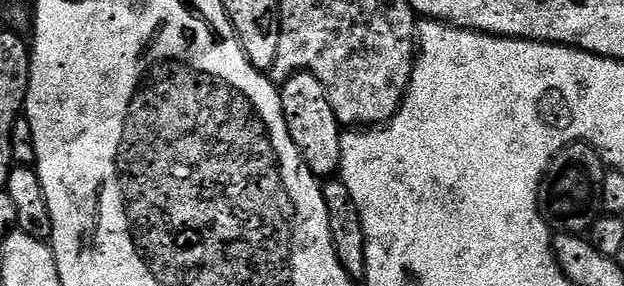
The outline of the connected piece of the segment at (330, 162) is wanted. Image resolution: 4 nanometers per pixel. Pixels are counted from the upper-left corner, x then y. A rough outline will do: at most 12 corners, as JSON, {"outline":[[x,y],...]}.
{"outline":[[312,73],[279,86],[290,139],[317,179],[340,167],[342,126]]}

